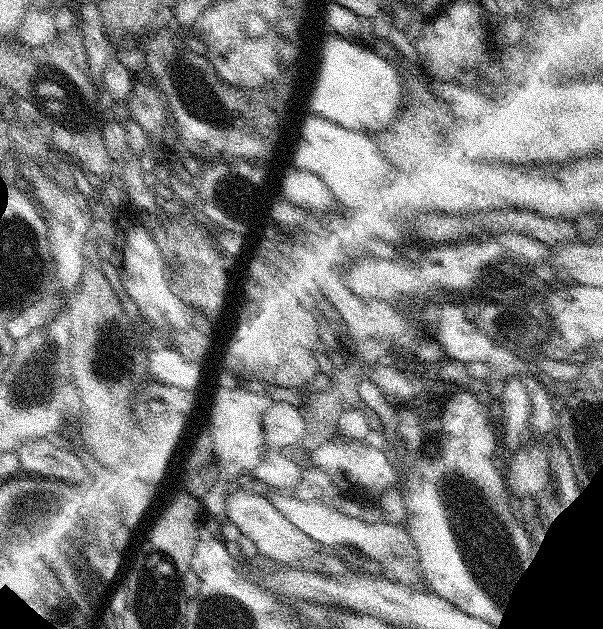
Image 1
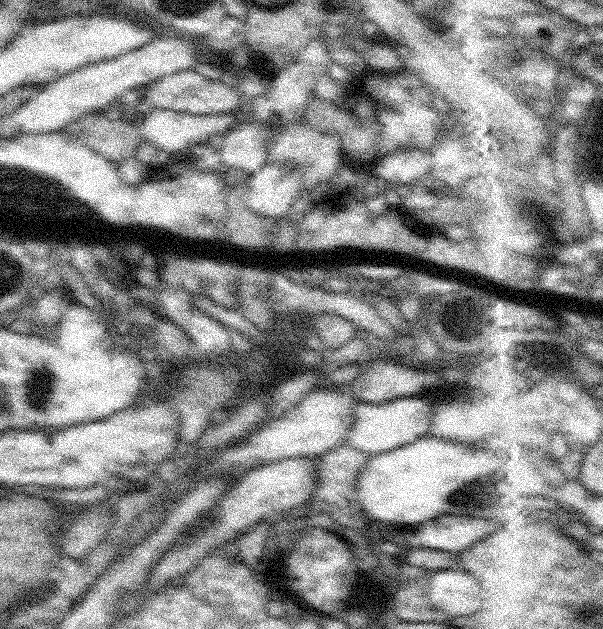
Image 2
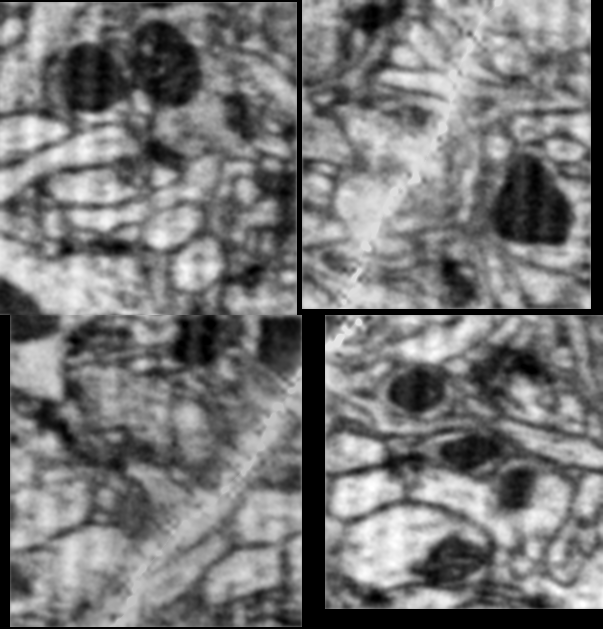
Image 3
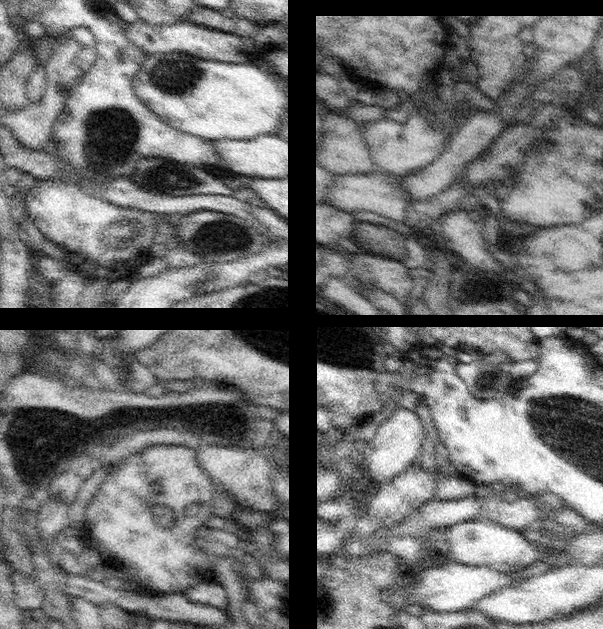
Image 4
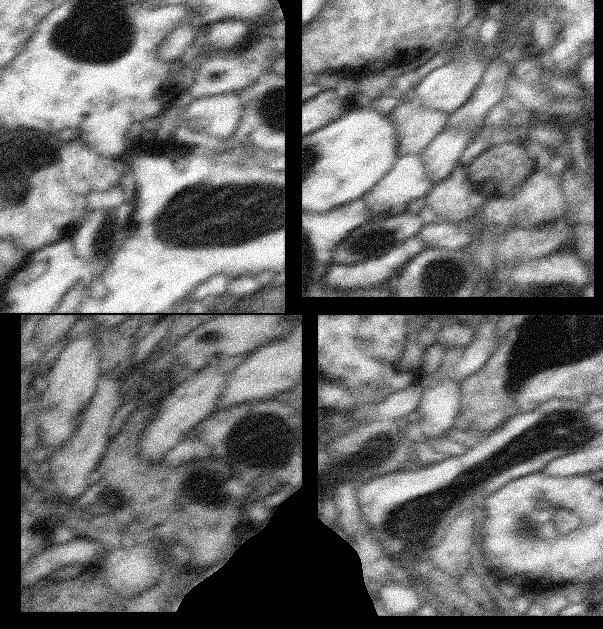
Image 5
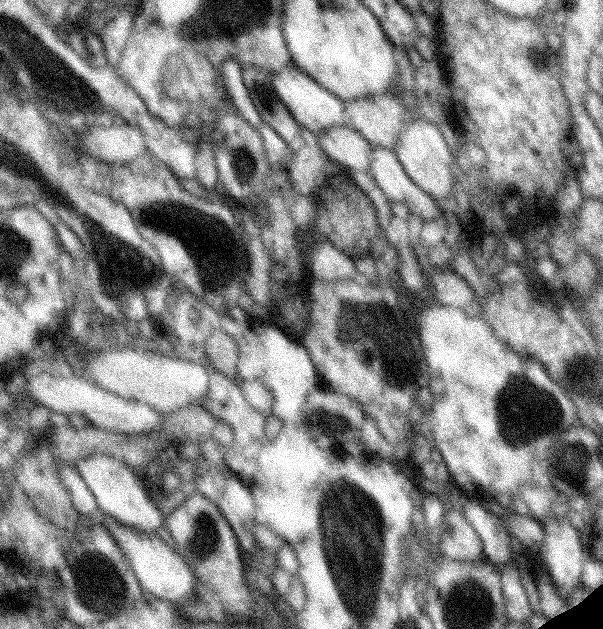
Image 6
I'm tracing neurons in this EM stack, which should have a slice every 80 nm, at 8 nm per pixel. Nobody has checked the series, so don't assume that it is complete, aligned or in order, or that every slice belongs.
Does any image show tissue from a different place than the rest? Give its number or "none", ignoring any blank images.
none

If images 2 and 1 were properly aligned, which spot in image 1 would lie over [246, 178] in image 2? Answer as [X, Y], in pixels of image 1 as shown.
[287, 449]

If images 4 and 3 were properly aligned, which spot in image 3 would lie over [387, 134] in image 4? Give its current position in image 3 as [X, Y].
[275, 574]

